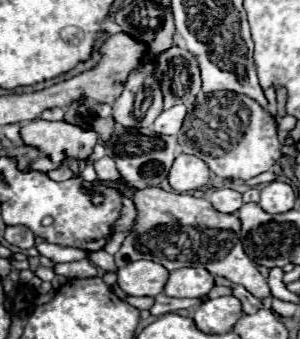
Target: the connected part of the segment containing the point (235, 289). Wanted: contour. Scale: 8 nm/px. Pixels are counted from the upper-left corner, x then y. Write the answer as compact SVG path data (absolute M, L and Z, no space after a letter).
M232 284L230 288L232 288L232 294L242 302L242 308L244 308L246 314L254 314L254 312L258 312L262 308L262 302L258 298L254 298L246 288L242 288L238 284Z

